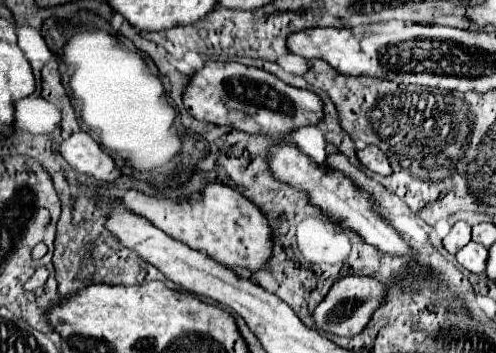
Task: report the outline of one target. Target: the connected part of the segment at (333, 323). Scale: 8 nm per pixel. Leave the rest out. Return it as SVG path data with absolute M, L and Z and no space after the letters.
M342 276L338 278L332 288L328 290L326 298L314 308L312 320L316 324L318 332L324 334L336 334L336 336L356 336L360 334L366 324L370 322L372 314L384 304L384 296L386 296L388 288L384 288L384 284L374 278L374 276Z

